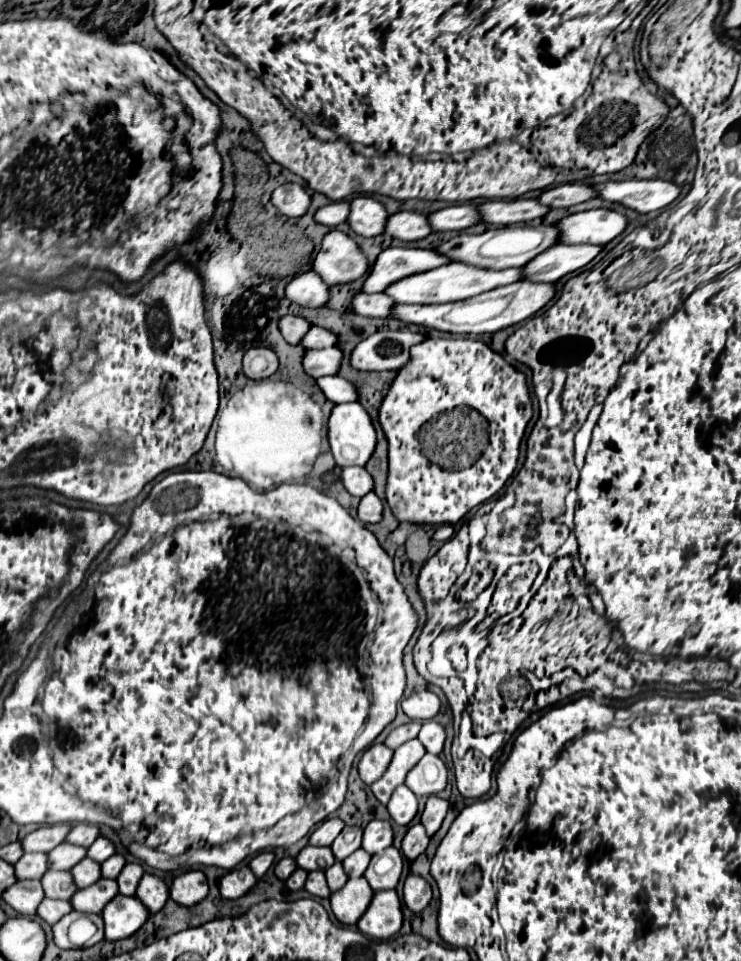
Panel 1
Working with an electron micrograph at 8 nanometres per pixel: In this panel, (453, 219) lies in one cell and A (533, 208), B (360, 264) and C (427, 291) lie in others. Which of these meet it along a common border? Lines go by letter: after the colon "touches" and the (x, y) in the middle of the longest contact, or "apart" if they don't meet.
A: touches (478, 213)
B: apart
C: apart

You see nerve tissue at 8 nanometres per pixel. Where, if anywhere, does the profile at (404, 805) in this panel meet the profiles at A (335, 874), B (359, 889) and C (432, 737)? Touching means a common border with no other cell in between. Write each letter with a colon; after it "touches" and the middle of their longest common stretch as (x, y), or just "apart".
A: apart
B: apart
C: apart

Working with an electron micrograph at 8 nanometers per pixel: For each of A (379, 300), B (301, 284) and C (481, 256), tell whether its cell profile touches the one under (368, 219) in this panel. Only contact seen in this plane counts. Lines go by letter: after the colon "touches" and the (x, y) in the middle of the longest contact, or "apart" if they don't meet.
A: apart
B: apart
C: apart

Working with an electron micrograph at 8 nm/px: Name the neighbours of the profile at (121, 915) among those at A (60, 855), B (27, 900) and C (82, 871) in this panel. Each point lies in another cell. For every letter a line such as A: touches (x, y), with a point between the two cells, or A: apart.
A: apart
B: apart
C: apart

